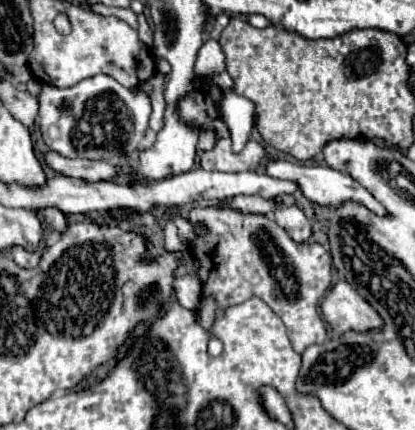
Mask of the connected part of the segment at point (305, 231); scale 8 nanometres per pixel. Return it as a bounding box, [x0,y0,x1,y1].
[272,205,312,243]

